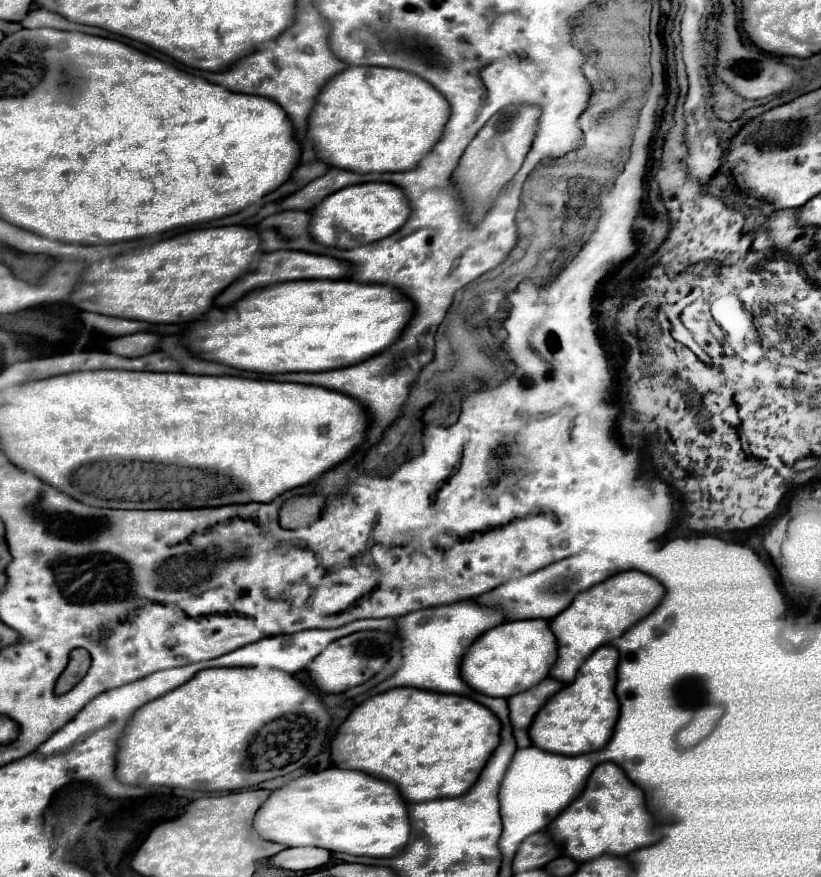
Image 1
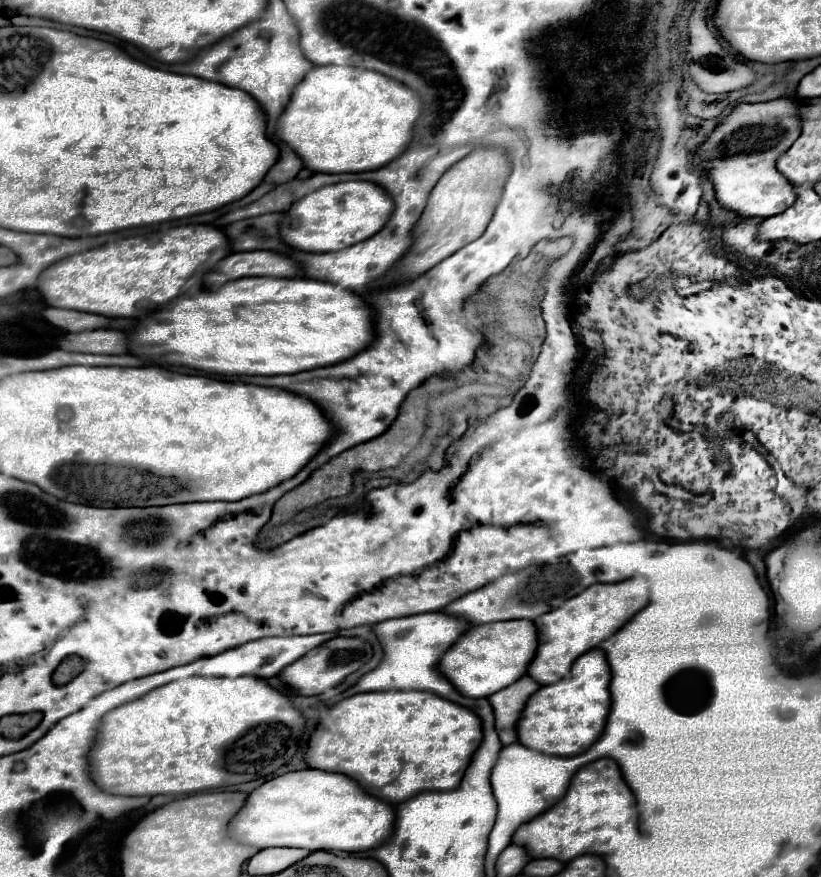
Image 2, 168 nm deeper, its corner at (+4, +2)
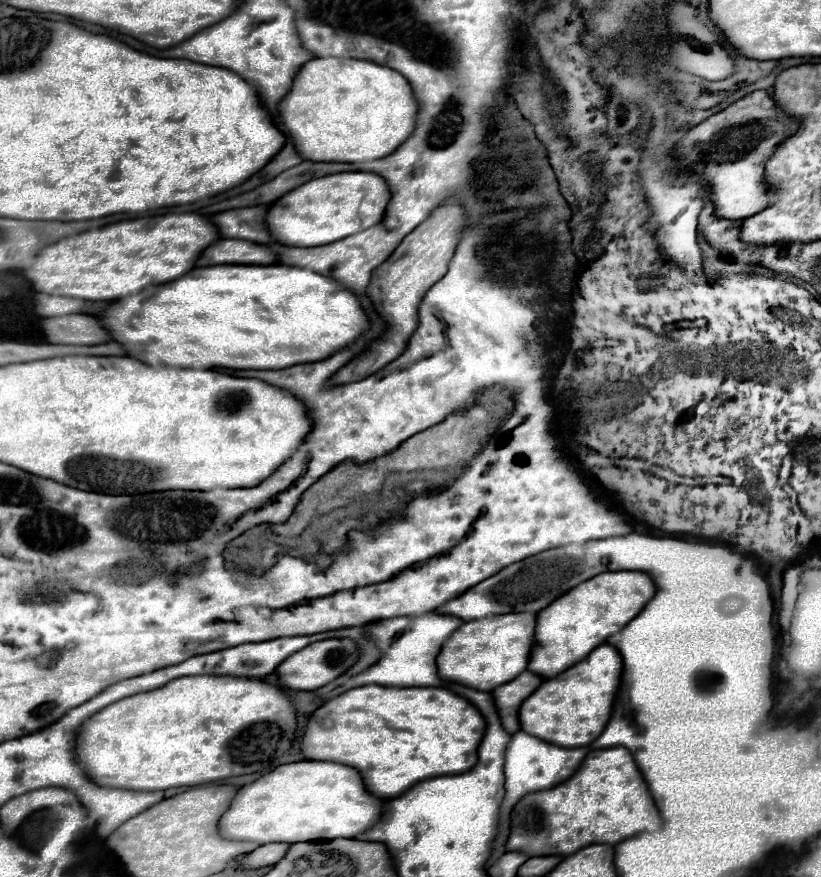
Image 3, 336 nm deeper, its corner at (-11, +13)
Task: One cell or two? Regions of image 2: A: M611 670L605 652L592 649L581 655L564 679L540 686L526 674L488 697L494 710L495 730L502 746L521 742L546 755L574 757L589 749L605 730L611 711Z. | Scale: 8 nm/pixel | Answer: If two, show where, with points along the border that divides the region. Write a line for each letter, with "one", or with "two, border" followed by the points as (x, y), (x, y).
A: two, border (540, 687), (524, 704), (516, 721), (515, 727), (518, 741)

